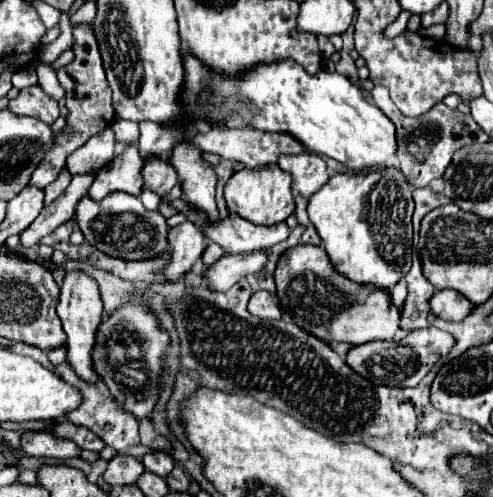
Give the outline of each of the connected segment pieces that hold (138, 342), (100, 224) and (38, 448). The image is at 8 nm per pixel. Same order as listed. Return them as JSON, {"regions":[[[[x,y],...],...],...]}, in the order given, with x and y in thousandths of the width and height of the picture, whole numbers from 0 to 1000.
{"regions":[[[[260,612],[239,620],[195,672],[195,696],[187,708],[191,740],[219,777],[227,801],[252,809],[256,825],[280,845],[296,845],[316,813],[320,753],[329,744],[329,712],[341,700],[341,672],[316,652],[300,620],[284,612]]],[[[227,386],[203,406],[170,394],[154,419],[154,447],[174,487],[219,515],[239,515],[247,523],[300,523],[341,503],[337,439],[325,427],[296,423],[284,398],[272,398],[264,390]]],[[[49,869],[41,877],[45,905],[61,918],[89,918],[89,922],[150,922],[162,913],[162,901],[134,881],[114,881],[101,869]]]]}

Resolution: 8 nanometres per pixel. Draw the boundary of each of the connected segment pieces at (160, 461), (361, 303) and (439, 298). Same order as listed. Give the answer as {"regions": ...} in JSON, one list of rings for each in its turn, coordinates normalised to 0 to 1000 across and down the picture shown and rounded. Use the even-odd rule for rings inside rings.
{"regions":[[[[316,905],[300,909],[288,922],[288,930],[292,930],[292,942],[300,950],[312,950],[312,954],[320,954],[329,962],[337,962],[353,942],[353,922],[345,913],[337,913],[337,909],[316,909]]],[[[617,491],[580,503],[564,527],[556,563],[572,624],[588,632],[609,660],[657,688],[682,684],[726,696],[759,684],[795,684],[811,660],[811,620],[795,612],[791,588],[702,563],[677,543],[649,495]]],[[[892,584],[872,604],[876,628],[909,648],[937,648],[957,628],[957,608],[921,584]]]]}

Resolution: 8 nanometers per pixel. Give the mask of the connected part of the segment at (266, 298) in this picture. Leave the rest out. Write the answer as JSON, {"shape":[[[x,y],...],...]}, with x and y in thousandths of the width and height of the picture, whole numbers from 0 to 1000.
{"shape":[[[540,584],[511,592],[511,600],[503,608],[503,624],[527,640],[568,640],[572,636],[572,624],[568,624],[560,596],[544,592]]]}

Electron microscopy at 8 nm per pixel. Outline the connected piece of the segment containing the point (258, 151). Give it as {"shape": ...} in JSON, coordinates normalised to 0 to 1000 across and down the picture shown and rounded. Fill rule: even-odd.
{"shape":[[[426,258],[422,266],[402,266],[394,274],[394,282],[385,282],[385,290],[394,290],[394,298],[402,298],[410,306],[430,306],[430,310],[442,310],[446,318],[491,326],[503,338],[560,330],[568,310],[609,310],[617,302],[613,290],[600,286],[592,274],[556,270],[556,266],[531,266],[531,262],[515,262],[515,258],[495,258],[495,262]]]}

